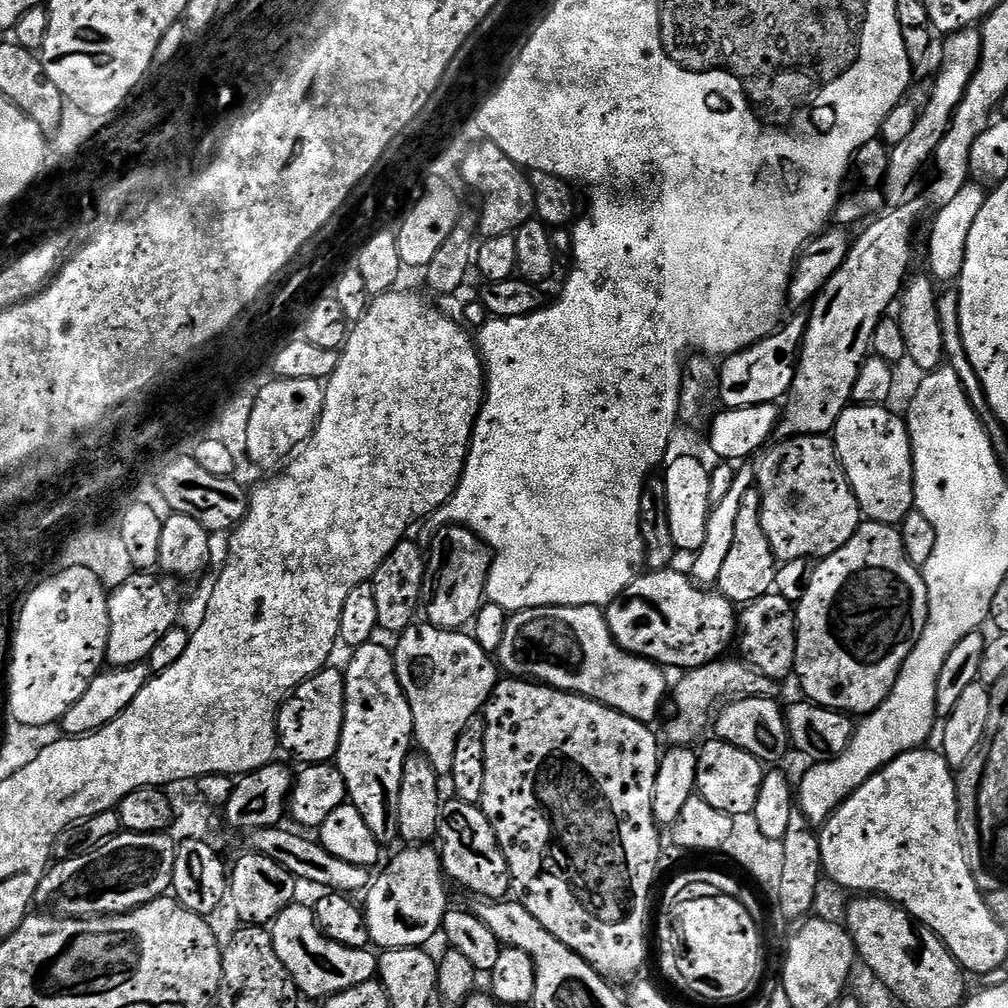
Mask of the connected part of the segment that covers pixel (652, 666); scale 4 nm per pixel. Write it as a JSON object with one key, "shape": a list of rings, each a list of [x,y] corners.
{"shape":[[[550,606],[511,613],[500,636],[498,664],[509,677],[528,678],[610,706],[651,725],[660,712],[670,680],[653,660],[631,656],[614,642],[604,612],[594,606]]]}

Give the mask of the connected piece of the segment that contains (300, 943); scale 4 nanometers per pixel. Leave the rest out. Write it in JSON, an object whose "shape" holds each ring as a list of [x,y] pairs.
{"shape":[[[293,902],[278,914],[278,918],[270,925],[274,950],[278,958],[282,958],[282,966],[294,978],[296,987],[305,997],[317,1002],[338,994],[342,990],[350,990],[350,986],[358,986],[362,982],[373,979],[378,972],[378,956],[368,948],[347,948],[334,942],[318,926],[315,911],[301,902]]]}

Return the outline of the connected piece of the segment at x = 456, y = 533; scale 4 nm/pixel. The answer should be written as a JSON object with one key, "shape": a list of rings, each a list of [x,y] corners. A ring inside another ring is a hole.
{"shape":[[[463,526],[437,528],[431,533],[432,545],[426,548],[426,580],[430,585],[432,601],[425,603],[422,608],[427,623],[439,628],[463,629],[480,612],[480,603],[485,603],[488,590],[488,571],[492,569],[492,553],[480,537],[475,536]]]}

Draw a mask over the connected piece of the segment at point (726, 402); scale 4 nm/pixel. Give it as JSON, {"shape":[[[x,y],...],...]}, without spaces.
{"shape":[[[801,314],[790,320],[765,340],[759,340],[757,344],[743,348],[733,356],[723,357],[719,365],[720,402],[725,409],[776,404],[783,401],[792,391],[796,363],[800,360],[800,347],[806,334],[808,318],[807,315]]]}

